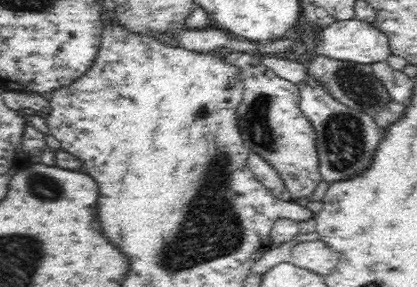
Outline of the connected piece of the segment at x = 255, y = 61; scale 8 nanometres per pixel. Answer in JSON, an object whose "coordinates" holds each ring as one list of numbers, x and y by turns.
{"coordinates":[[233,48,233,52,221,52,226,63,240,68,244,81,242,103,237,109,237,116,245,146,272,164,284,181,292,200,309,197,323,177,319,172,315,131,299,106,298,85,280,78,260,61,258,55,252,55,250,51]]}

